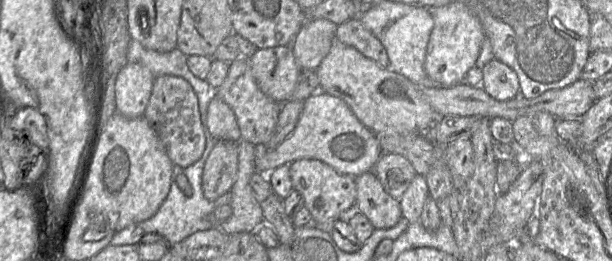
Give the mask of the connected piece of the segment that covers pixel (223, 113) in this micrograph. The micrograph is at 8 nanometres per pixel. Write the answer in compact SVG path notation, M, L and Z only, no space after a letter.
M214 94L208 105L207 126L217 140L240 142L241 133L233 110Z

